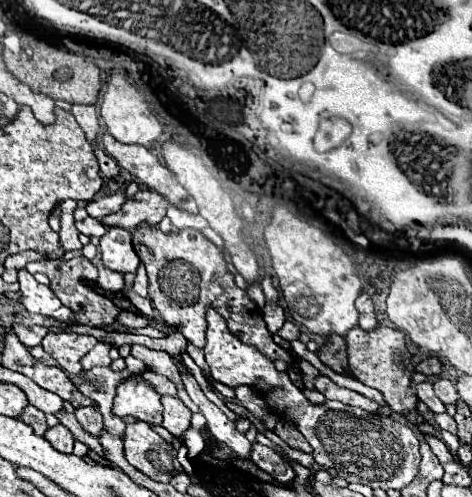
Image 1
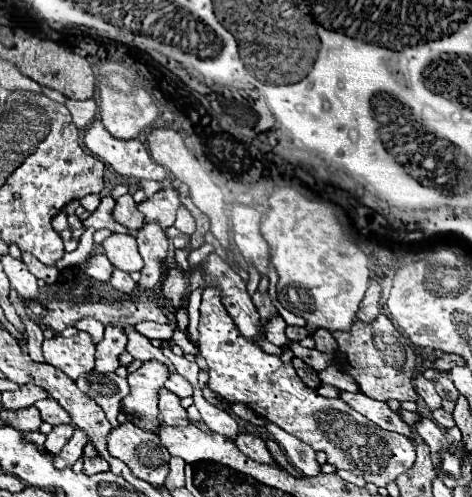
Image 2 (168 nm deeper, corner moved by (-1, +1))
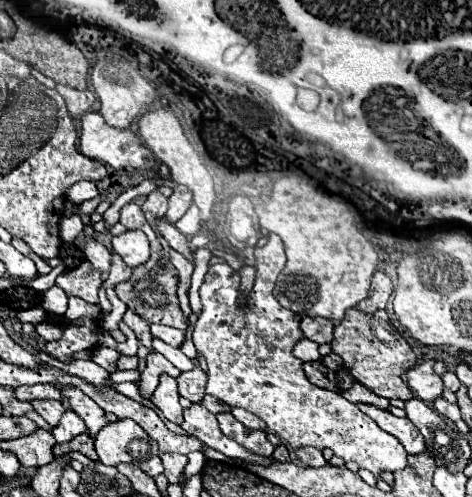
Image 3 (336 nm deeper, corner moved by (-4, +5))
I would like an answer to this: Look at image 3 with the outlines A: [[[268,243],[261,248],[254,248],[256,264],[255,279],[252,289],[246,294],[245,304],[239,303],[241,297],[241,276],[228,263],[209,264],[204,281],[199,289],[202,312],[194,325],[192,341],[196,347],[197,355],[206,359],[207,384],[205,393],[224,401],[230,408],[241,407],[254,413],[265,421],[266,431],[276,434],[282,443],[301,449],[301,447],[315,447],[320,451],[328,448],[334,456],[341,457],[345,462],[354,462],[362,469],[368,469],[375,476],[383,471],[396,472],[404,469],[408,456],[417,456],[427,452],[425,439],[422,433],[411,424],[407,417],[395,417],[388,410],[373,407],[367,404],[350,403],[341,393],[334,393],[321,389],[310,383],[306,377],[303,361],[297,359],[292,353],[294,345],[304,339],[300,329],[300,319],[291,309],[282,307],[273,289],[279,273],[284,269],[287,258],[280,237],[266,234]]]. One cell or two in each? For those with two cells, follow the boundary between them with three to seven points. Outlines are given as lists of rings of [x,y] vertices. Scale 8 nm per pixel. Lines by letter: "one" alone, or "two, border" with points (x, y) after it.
A: two, border (358, 404), (357, 406), (383, 430), (392, 435), (409, 455)

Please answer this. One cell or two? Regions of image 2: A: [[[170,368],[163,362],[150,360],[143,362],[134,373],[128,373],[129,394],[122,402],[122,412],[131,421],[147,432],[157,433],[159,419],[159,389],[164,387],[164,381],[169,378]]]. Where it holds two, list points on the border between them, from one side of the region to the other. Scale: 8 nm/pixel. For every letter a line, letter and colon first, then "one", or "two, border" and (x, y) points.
A: one

